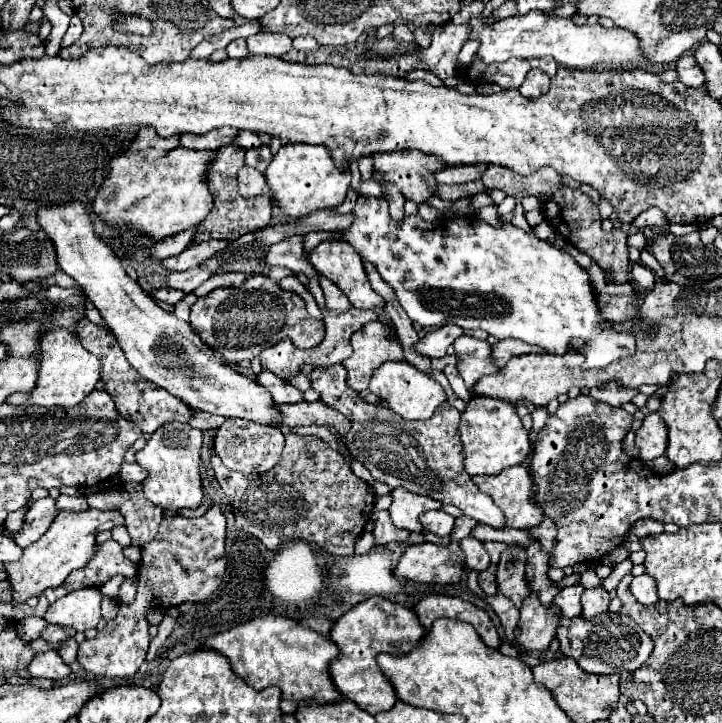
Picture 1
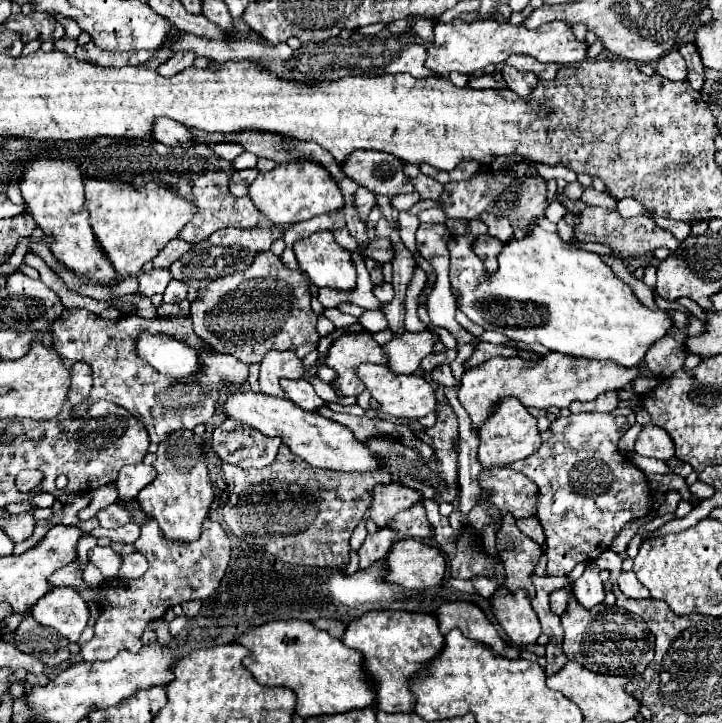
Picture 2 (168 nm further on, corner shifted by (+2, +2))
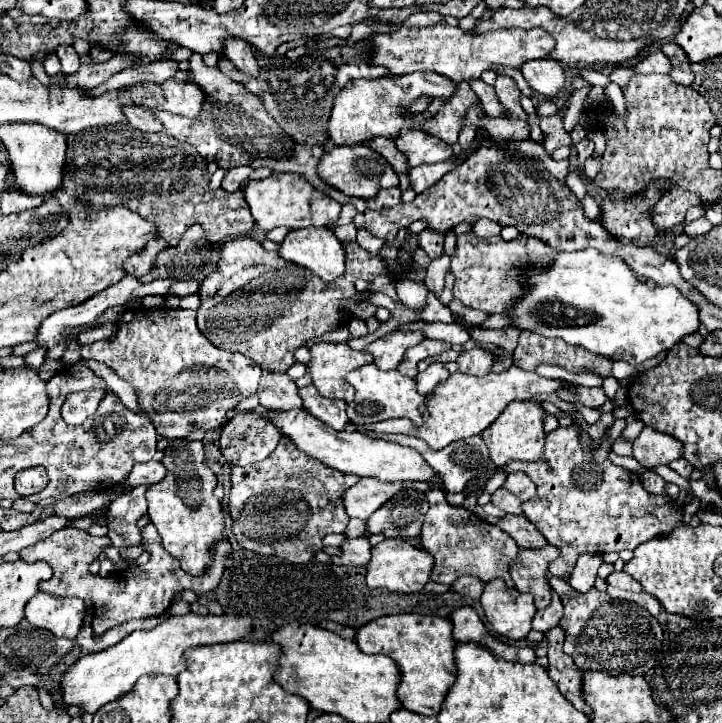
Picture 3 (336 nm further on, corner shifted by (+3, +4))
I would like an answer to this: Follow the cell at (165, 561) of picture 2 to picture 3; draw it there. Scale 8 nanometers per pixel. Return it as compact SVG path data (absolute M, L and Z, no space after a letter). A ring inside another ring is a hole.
M154 524L144 526L142 530L142 548L150 554L150 560L142 566L130 566L128 570L122 570L109 575L108 577L96 576L96 588L92 588L92 602L94 605L92 629L96 634L106 632L108 628L114 628L118 624L130 622L134 618L150 618L150 616L160 616L164 614L170 606L172 600L176 598L178 592L182 590L192 590L194 594L206 594L214 590L226 570L226 560L230 556L230 542L222 534L214 546L212 546L212 562L208 564L208 570L204 576L190 576L186 574L178 560L172 558L160 544L160 536L154 528Z

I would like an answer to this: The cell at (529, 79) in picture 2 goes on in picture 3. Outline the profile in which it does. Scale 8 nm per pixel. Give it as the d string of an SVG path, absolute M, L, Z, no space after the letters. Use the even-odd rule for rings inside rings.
M500 74L500 76L496 78L494 88L496 88L496 94L498 94L500 102L508 108L510 118L522 118L522 116L526 116L526 112L524 112L524 110L522 110L522 106L520 106L522 92L520 92L518 84L516 84L510 76Z

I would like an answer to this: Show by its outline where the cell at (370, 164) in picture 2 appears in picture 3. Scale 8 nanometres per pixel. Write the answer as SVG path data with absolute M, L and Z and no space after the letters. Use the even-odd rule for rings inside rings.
M356 144L356 148L340 146L340 148L332 148L332 150L324 152L324 156L318 164L318 176L324 182L332 184L334 188L342 190L344 194L364 198L364 200L374 198L384 188L394 188L400 184L394 168L384 160L384 156L380 156L370 146L364 146L364 144Z

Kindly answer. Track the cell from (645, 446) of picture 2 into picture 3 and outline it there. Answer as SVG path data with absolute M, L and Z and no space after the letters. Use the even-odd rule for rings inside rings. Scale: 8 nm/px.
M644 426L640 436L634 440L634 458L646 468L670 464L680 458L680 444L678 440L672 440L672 436L656 432L652 426Z

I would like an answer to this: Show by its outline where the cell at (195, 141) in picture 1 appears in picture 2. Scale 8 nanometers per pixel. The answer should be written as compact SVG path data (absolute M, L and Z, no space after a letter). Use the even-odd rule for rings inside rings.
M159 118L157 122L153 122L153 136L151 138L155 138L157 142L163 142L163 144L177 144L179 148L197 146L197 142L189 134L189 130L169 118Z

